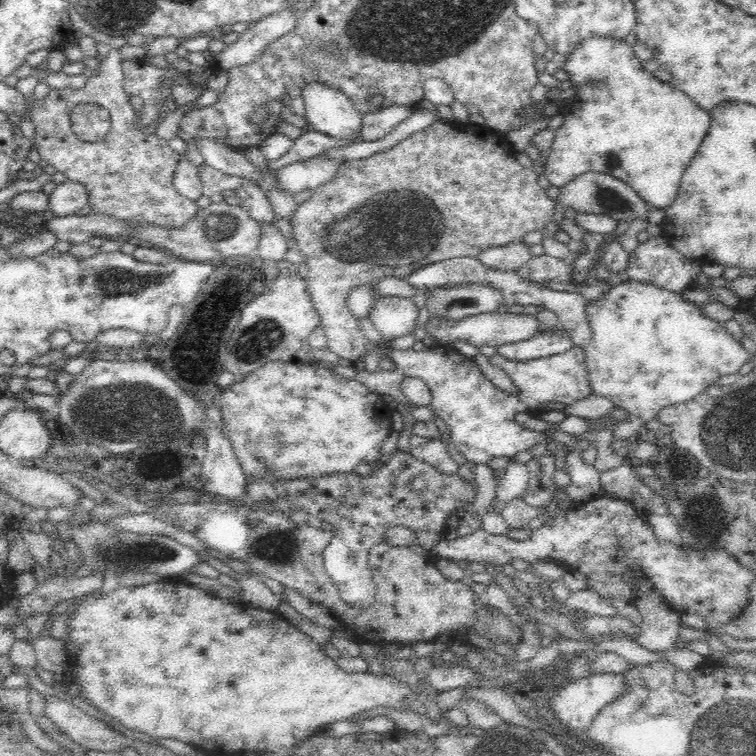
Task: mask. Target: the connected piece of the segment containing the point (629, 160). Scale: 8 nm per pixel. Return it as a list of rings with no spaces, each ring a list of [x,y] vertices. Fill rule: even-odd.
[[[592,37],[587,41],[582,41],[579,47],[576,47],[568,56],[561,68],[566,72],[567,79],[570,80],[572,86],[575,88],[575,95],[566,101],[563,105],[563,110],[566,110],[564,115],[565,121],[562,125],[556,126],[555,137],[551,146],[548,158],[544,160],[543,164],[543,179],[547,179],[551,184],[551,189],[560,189],[562,186],[568,184],[572,178],[584,174],[584,172],[597,172],[598,174],[610,174],[614,178],[619,178],[622,182],[631,186],[637,194],[642,197],[642,200],[649,206],[650,209],[668,208],[676,198],[678,186],[680,186],[680,178],[684,174],[684,170],[688,168],[688,164],[694,159],[694,154],[698,152],[700,143],[704,140],[706,133],[710,126],[709,111],[700,108],[685,92],[678,90],[672,83],[665,83],[655,78],[652,73],[642,66],[642,61],[634,55],[632,47],[626,43],[625,40],[618,40],[612,37]],[[579,107],[582,111],[575,112]]]

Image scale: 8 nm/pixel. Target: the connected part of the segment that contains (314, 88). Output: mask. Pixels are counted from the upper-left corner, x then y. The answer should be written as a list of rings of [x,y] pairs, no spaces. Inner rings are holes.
[[[306,82],[301,89],[304,99],[305,120],[309,128],[322,134],[327,134],[332,138],[356,138],[360,128],[362,128],[363,116],[358,113],[352,101],[335,86],[326,86],[323,82]]]

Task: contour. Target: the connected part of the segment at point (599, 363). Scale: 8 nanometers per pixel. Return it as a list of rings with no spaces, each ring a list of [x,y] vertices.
[[[632,279],[625,283],[614,284],[599,299],[586,302],[585,313],[592,329],[592,342],[583,347],[583,350],[592,394],[609,398],[615,404],[615,407],[620,407],[628,411],[630,415],[636,415],[642,423],[646,424],[648,421],[655,419],[660,410],[692,400],[692,398],[700,394],[704,389],[716,383],[722,376],[738,374],[740,368],[748,363],[752,357],[742,347],[741,342],[734,339],[726,331],[722,323],[717,323],[701,312],[702,308],[699,304],[688,302],[688,300],[684,299],[677,292],[660,288],[652,283],[638,282]]]

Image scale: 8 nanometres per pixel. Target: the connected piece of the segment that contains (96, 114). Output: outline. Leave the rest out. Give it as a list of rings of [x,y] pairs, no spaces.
[[[80,104],[71,110],[72,132],[84,142],[104,139],[109,127],[108,112],[100,105]]]

